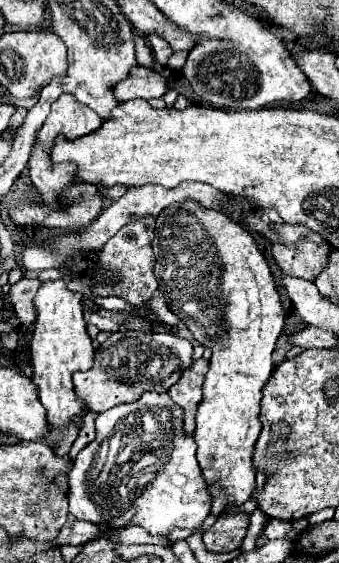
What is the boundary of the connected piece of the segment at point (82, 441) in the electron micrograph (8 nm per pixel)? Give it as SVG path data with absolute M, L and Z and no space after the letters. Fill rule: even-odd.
M87 411L83 417L83 426L79 430L78 437L73 443L69 455L72 461L75 461L78 453L92 442L96 437L95 418L97 413Z

